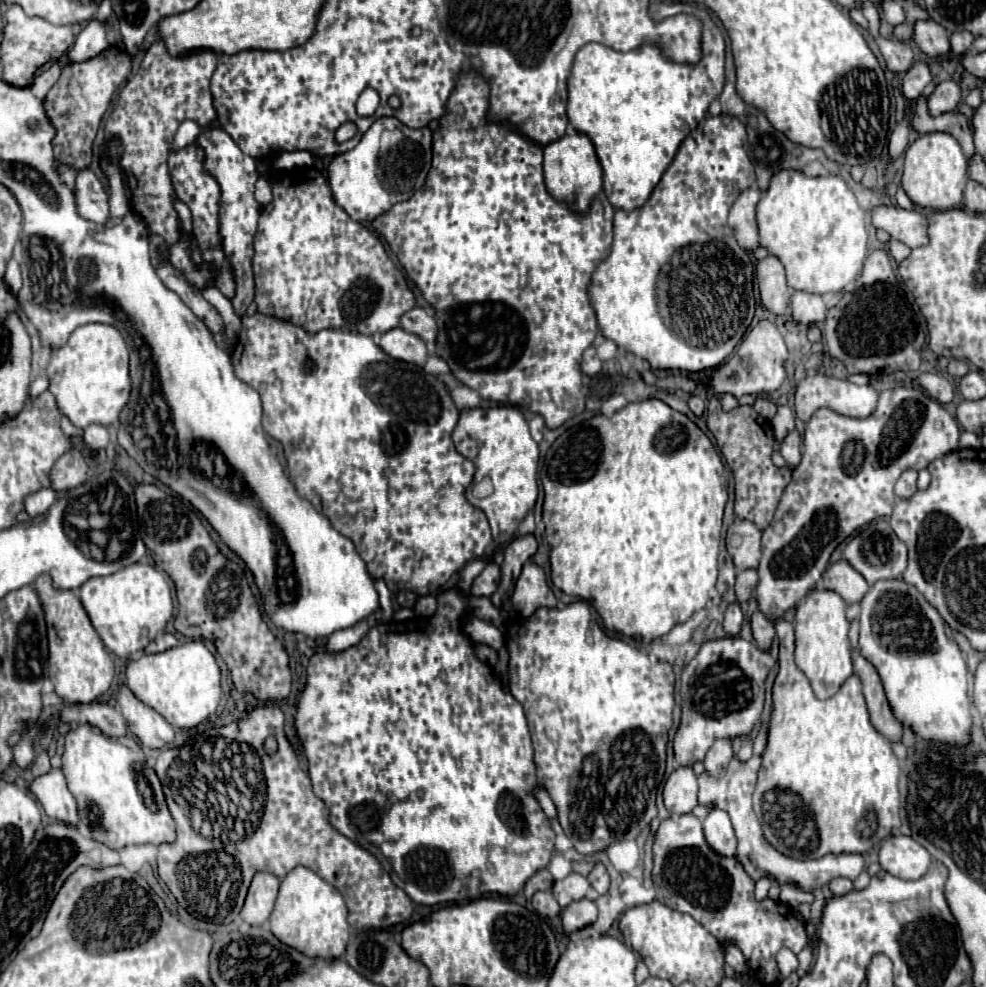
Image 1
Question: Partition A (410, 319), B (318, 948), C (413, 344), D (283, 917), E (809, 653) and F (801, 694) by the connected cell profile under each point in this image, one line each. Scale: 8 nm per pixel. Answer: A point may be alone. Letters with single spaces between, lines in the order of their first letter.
A
B D
C
E
F

